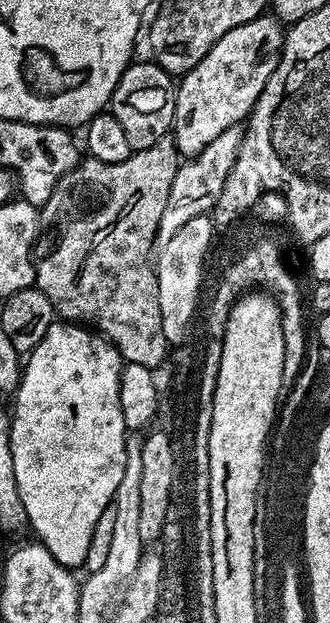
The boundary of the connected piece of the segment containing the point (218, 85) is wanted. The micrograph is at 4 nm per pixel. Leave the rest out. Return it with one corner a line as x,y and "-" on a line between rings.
261,16
238,28
230,28
230,32
179,79
171,133
185,159
200,154
212,140
218,140
226,128
240,126
252,113
258,96
262,96
262,88
266,88
266,80
270,80
278,64
285,33
285,27
275,16

